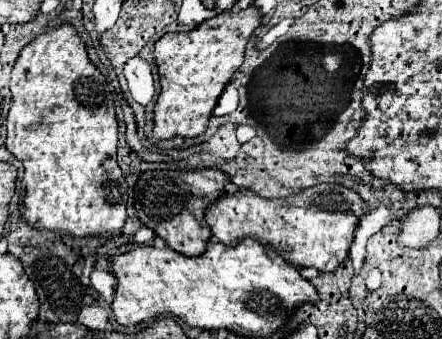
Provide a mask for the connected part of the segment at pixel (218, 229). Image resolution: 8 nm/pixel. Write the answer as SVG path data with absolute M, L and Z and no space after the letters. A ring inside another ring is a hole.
M317 184L289 198L265 200L249 188L237 194L219 196L205 208L205 220L219 242L237 244L243 238L253 238L263 246L271 246L291 266L311 266L319 272L333 272L349 254L353 242L353 224L365 212L367 202L357 192L341 184Z

